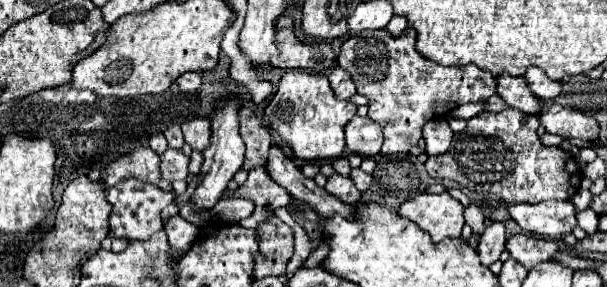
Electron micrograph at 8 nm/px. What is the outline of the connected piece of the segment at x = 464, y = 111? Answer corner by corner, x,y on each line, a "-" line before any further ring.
478,102
478,104
462,104
460,108
456,108
456,110
452,110
452,118
464,118
464,120
468,120
468,118
472,118
472,116
476,116
478,112
482,112
484,110
484,106
482,106
482,102

